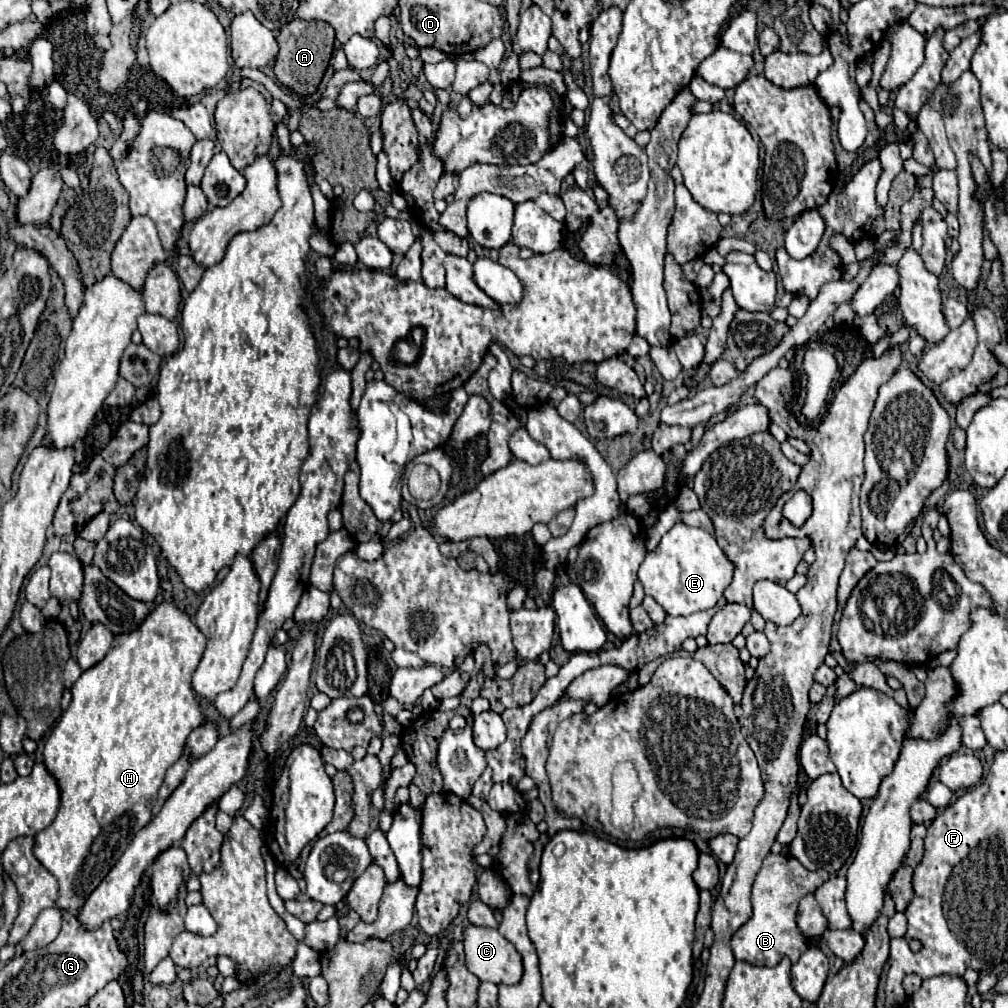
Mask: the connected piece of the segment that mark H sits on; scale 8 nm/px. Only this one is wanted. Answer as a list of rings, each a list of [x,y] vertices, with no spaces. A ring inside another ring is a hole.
[[[164,600],[162,604],[158,604],[156,608],[152,608],[148,612],[148,616],[138,624],[138,628],[134,632],[116,634],[110,652],[96,666],[84,670],[82,676],[72,686],[72,702],[66,708],[66,712],[62,714],[60,722],[56,724],[56,728],[52,730],[52,734],[46,740],[46,746],[44,746],[44,764],[50,770],[50,774],[56,778],[56,782],[58,782],[58,786],[62,790],[62,802],[60,802],[60,810],[58,810],[58,816],[54,818],[54,822],[46,830],[36,834],[36,848],[34,848],[34,856],[40,860],[40,864],[44,868],[48,868],[56,876],[56,880],[60,884],[60,896],[58,896],[56,906],[60,906],[62,910],[66,910],[70,914],[76,914],[80,910],[80,906],[84,904],[84,898],[88,898],[88,894],[102,882],[102,878],[110,872],[110,868],[116,864],[120,854],[128,848],[132,838],[152,820],[152,806],[156,804],[158,788],[164,782],[166,770],[184,754],[184,746],[186,746],[188,734],[196,726],[200,726],[202,720],[204,720],[204,712],[202,712],[200,700],[198,700],[198,696],[196,696],[196,692],[194,692],[194,688],[190,684],[190,678],[192,678],[196,666],[200,664],[204,648],[206,648],[206,636],[194,624],[194,620],[184,610],[180,610],[174,604],[174,600]],[[120,816],[124,816],[124,828],[118,830],[116,822],[118,822]]]

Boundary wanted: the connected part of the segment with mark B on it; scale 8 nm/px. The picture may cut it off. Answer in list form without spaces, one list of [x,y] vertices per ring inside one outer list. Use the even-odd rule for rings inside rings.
[[[768,854],[754,880],[754,890],[752,890],[754,914],[732,936],[732,952],[736,960],[746,960],[756,966],[774,968],[784,956],[788,956],[794,964],[800,958],[800,954],[808,948],[806,938],[800,934],[796,926],[798,902],[802,896],[806,896],[808,892],[814,892],[826,880],[828,880],[826,870],[810,872],[794,856]]]

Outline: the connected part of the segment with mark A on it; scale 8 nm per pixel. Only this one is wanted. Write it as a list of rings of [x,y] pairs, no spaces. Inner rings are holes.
[[[294,18],[286,26],[280,28],[280,32],[276,34],[276,40],[280,46],[280,52],[278,52],[276,64],[274,64],[274,74],[276,74],[278,82],[286,84],[302,98],[312,96],[324,76],[324,70],[330,64],[330,58],[332,58],[334,28],[324,20],[310,20],[308,22],[308,20]]]

